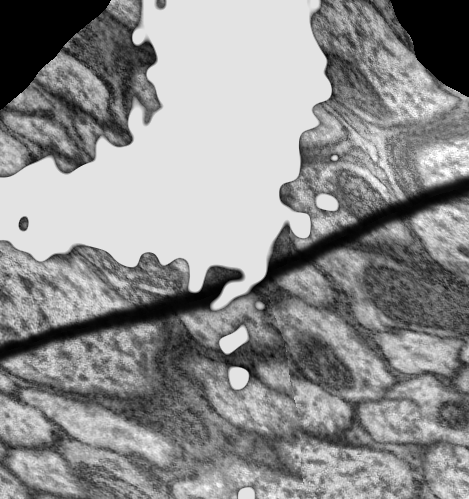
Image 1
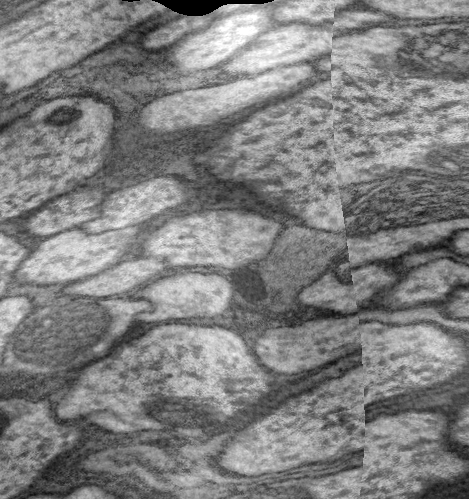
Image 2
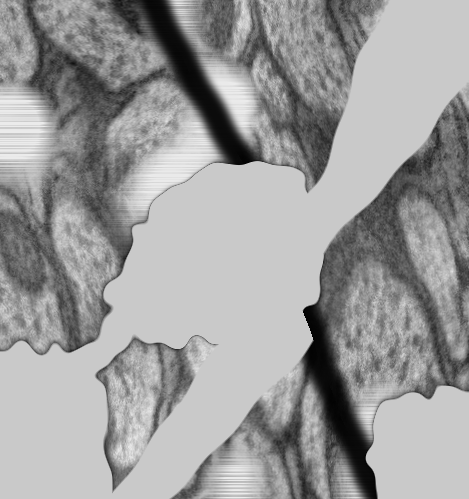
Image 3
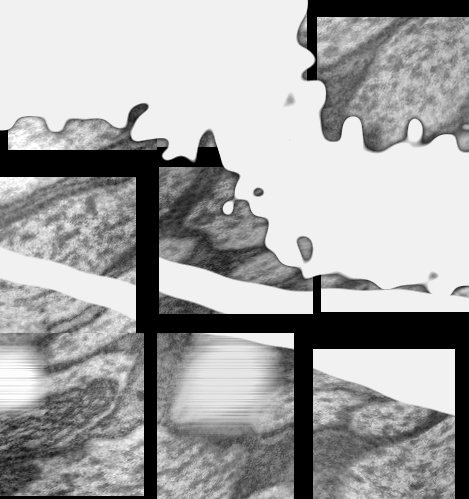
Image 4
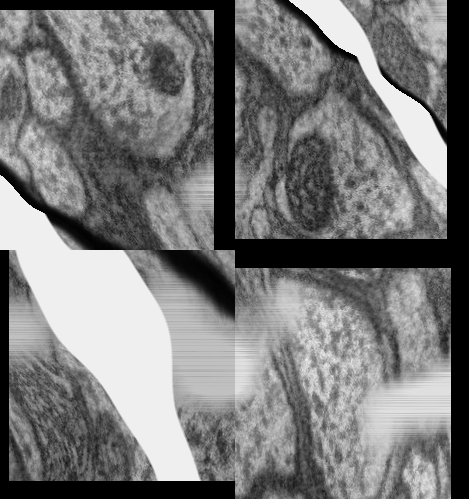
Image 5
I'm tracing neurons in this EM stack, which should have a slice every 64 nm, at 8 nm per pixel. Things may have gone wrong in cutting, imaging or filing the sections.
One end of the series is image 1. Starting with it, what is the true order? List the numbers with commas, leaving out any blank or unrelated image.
1, 5, 4, 2, 3

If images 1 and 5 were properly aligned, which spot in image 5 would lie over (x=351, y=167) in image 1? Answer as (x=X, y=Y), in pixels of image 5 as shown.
(x=291, y=223)

